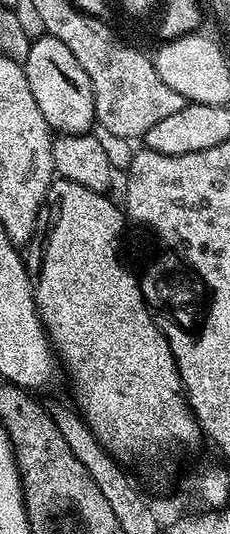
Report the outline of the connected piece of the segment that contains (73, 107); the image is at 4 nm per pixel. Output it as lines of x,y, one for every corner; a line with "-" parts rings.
47,34
32,40
23,66
35,105
39,105
50,129
63,135
83,135
94,130
97,114
91,77
83,73
83,65
79,65
75,53
63,41

